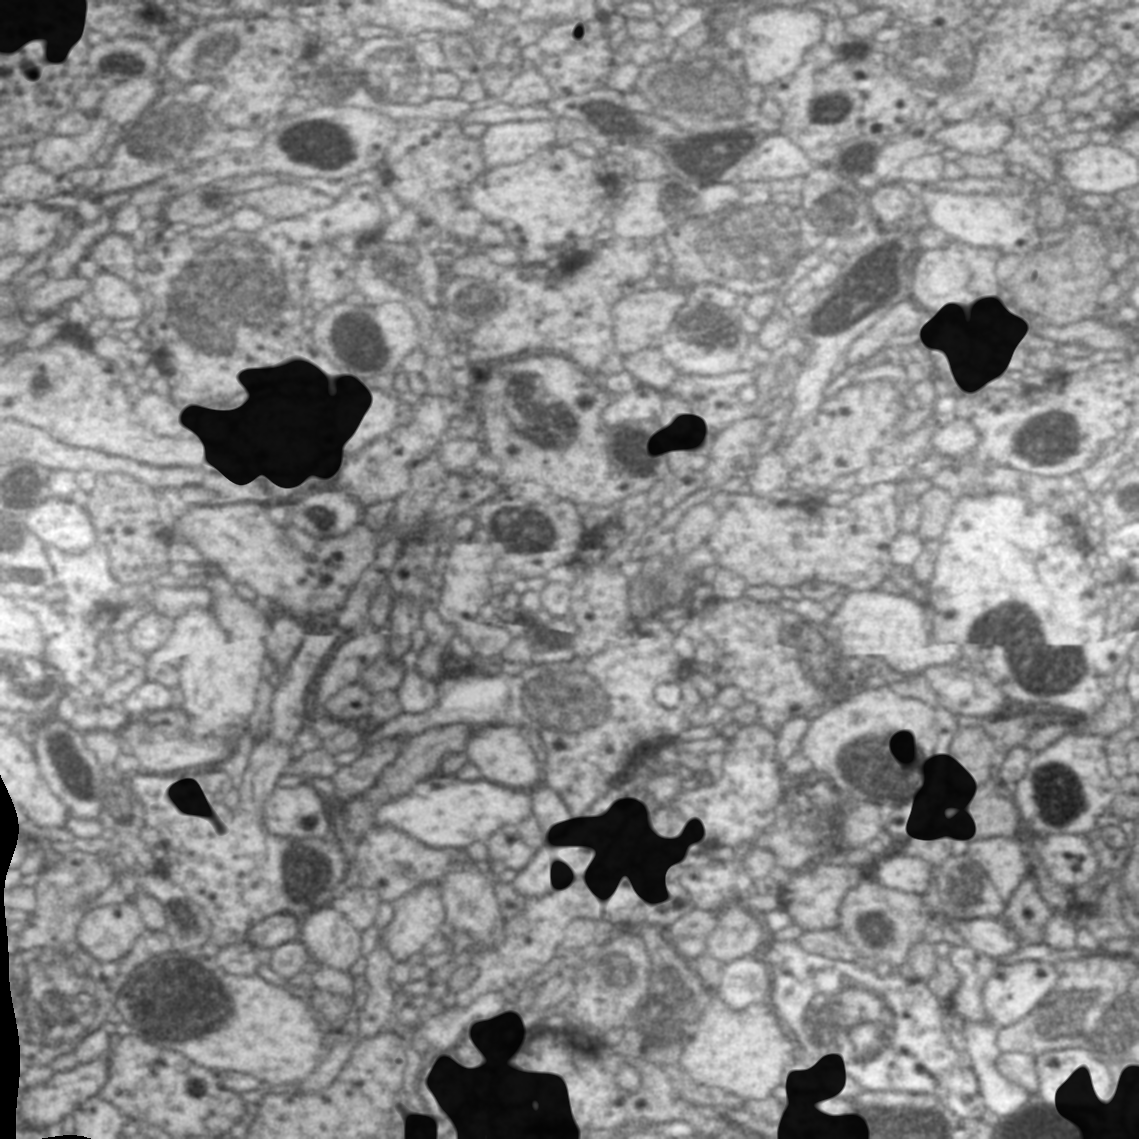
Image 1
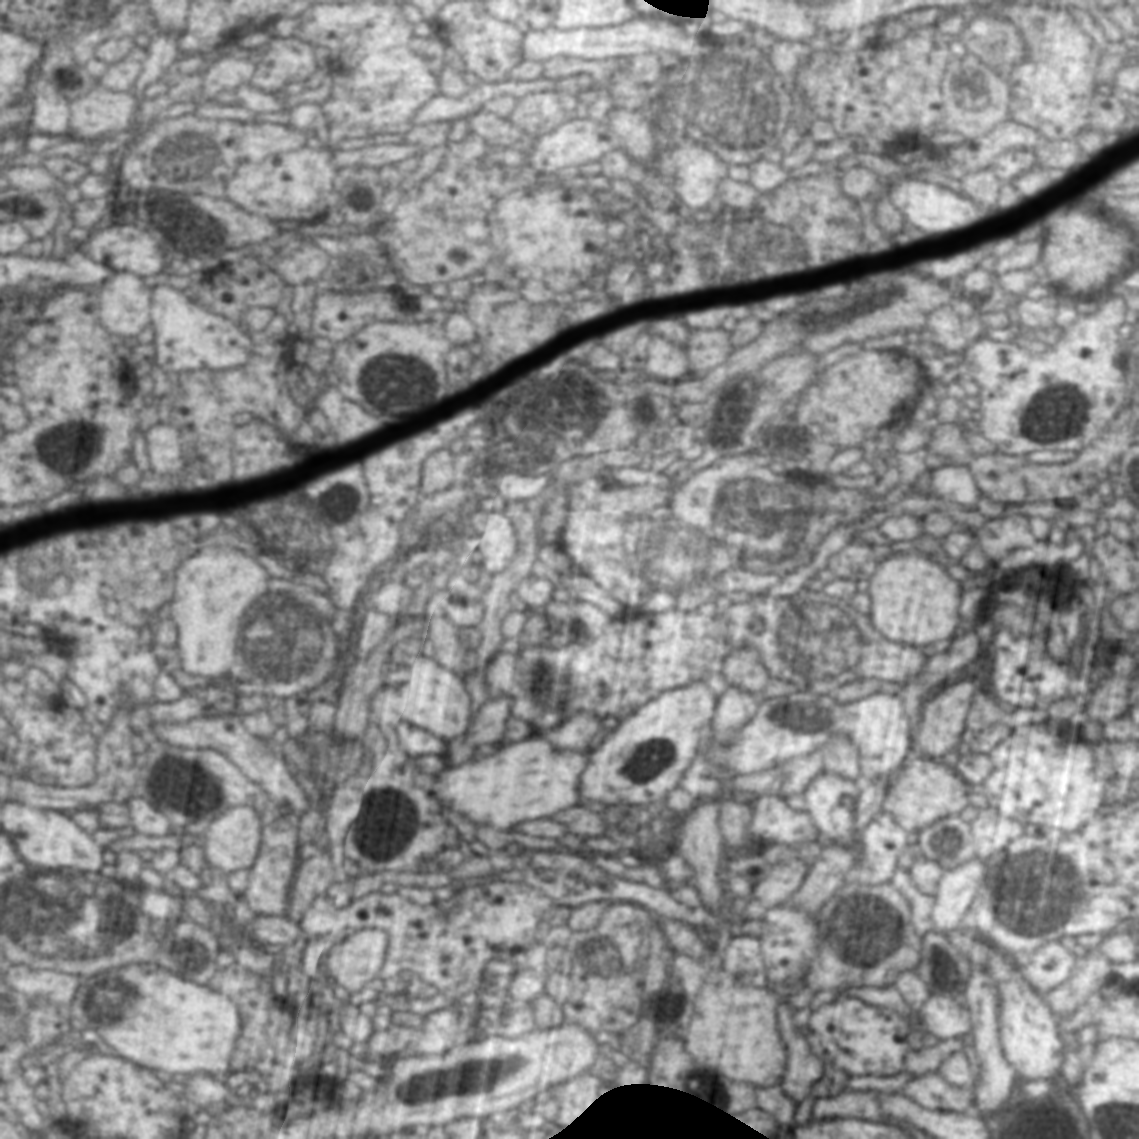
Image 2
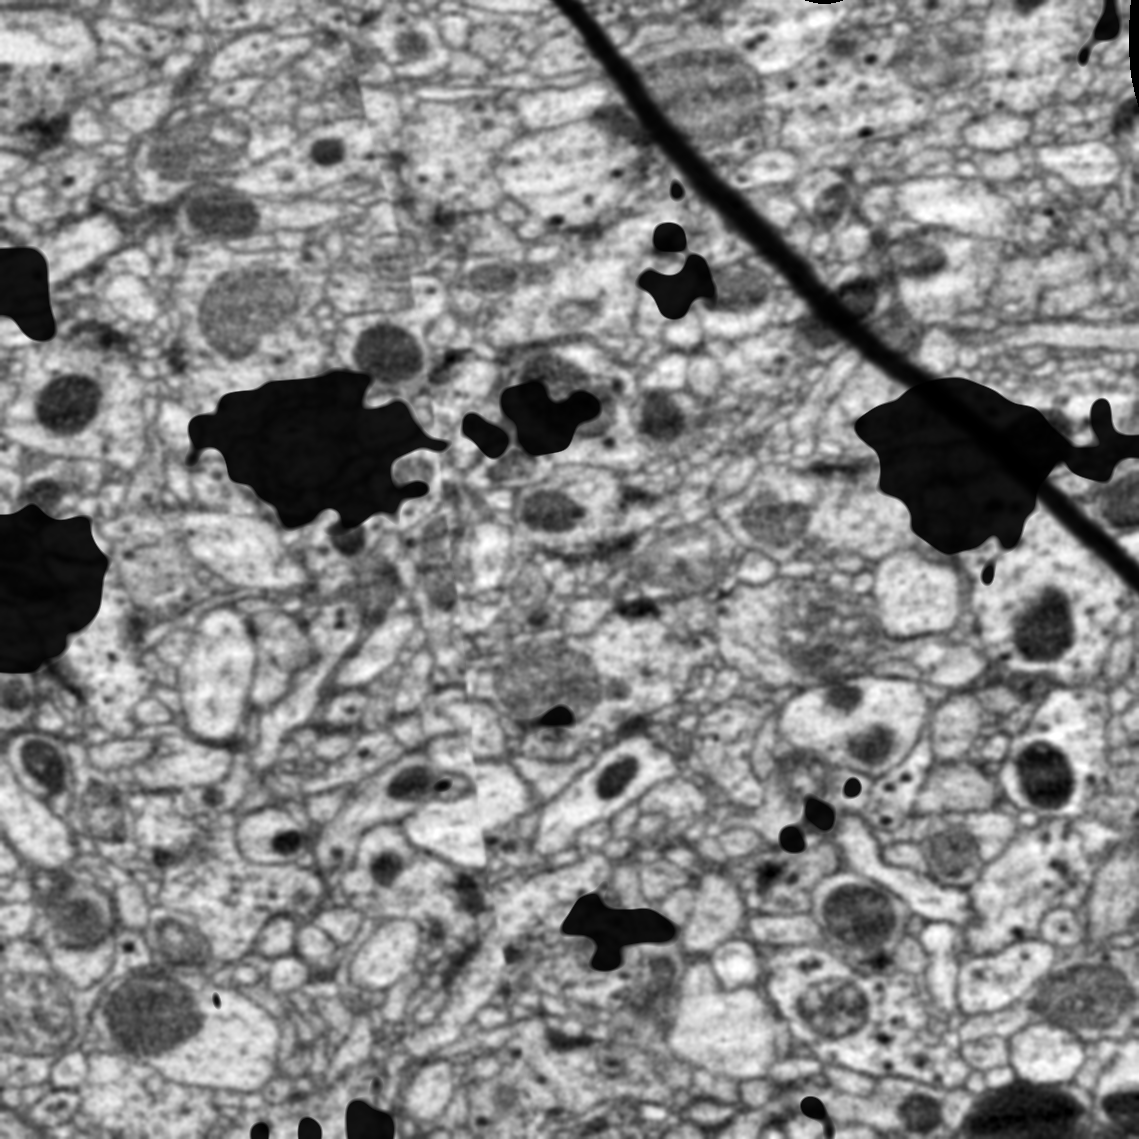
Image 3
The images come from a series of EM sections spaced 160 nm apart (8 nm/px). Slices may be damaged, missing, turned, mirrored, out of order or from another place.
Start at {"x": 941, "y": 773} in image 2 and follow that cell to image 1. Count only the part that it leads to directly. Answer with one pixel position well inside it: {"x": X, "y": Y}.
{"x": 985, "y": 814}

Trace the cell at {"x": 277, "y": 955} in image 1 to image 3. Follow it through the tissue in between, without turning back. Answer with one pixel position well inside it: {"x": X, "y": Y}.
{"x": 287, "y": 973}

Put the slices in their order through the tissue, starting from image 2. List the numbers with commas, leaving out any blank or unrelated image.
2, 3, 1

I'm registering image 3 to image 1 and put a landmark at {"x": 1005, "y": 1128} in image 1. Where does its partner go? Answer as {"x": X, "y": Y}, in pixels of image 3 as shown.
{"x": 989, "y": 1110}

